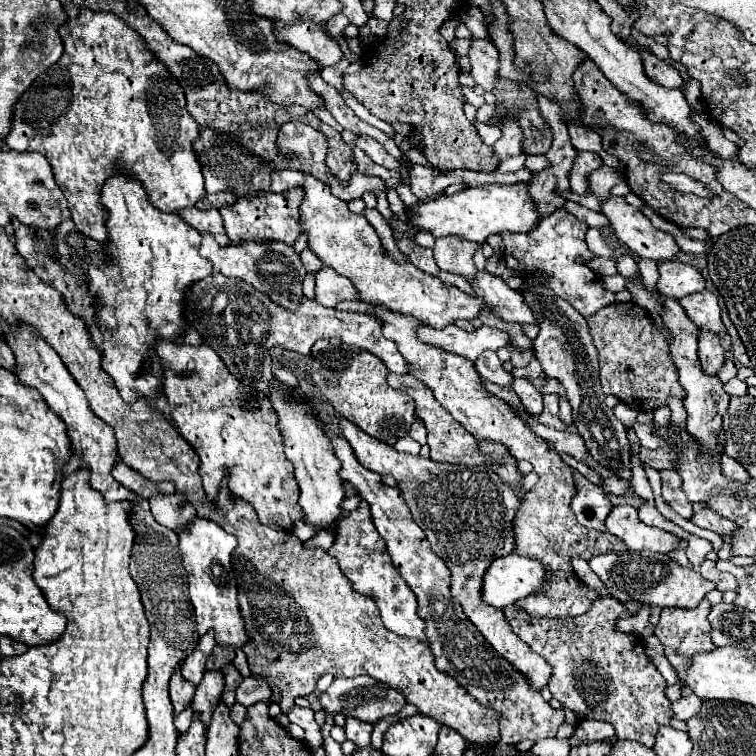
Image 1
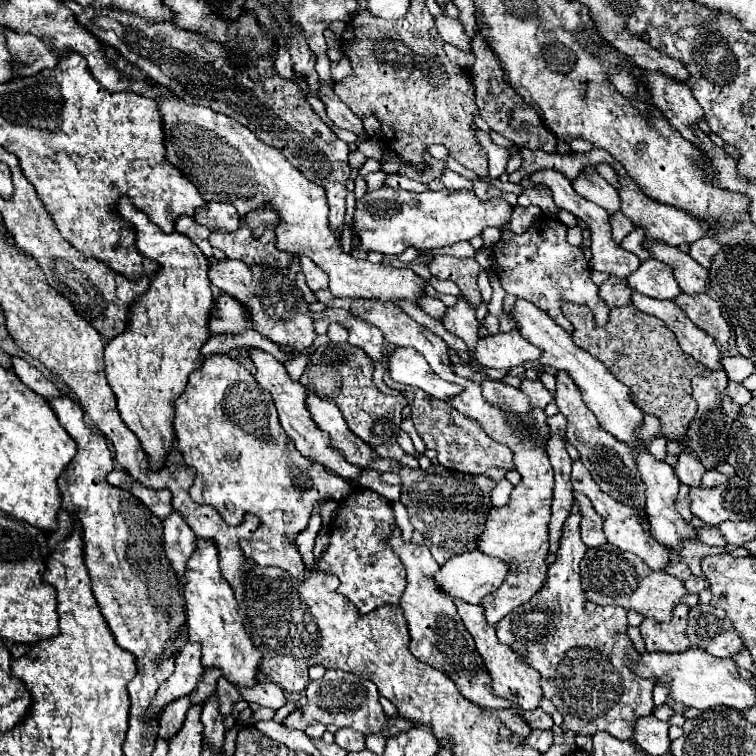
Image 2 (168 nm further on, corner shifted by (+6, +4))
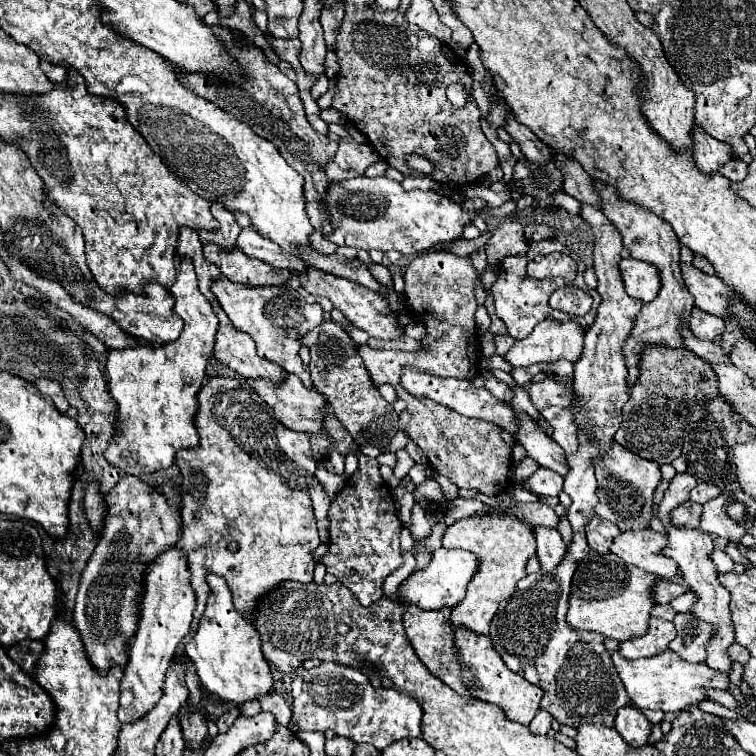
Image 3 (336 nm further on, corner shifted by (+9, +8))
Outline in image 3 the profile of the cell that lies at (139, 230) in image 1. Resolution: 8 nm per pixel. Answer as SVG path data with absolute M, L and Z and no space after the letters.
M181 260L179 274L167 290L175 300L173 312L185 322L181 336L161 346L113 348L107 352L107 376L111 394L119 404L119 424L105 456L131 476L169 468L179 448L193 448L199 440L193 416L197 410L197 392L213 354L217 316L209 300L197 288L193 260Z

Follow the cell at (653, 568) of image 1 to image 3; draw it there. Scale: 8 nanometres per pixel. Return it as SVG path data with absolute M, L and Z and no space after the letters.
M589 552L577 566L573 576L573 588L569 598L567 622L577 630L599 632L607 638L629 640L633 636L643 636L649 628L651 610L655 608L655 574L641 572L639 568L621 564L621 558L613 552L599 554Z

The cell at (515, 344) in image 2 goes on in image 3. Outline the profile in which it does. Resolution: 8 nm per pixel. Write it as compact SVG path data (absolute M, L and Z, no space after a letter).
M545 320L537 324L537 328L503 354L511 366L531 366L541 362L557 362L557 360L579 360L583 350L585 330L575 322L553 322Z

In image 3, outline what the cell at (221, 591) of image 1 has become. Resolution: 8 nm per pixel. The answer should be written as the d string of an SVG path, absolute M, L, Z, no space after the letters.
M207 572L205 580L209 584L207 606L195 636L185 644L185 654L195 664L201 684L211 694L217 694L219 698L237 704L253 700L255 696L261 696L265 692L271 692L273 676L269 670L269 662L261 654L259 648L261 642L257 632L253 632L253 626L235 610L225 578Z

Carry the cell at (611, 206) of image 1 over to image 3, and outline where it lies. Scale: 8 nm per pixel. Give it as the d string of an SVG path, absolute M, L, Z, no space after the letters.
M681 264L681 270L683 270L685 286L695 296L695 306L709 314L727 318L729 316L729 310L727 310L729 296L733 290L717 276L705 274L699 268L695 268L693 264Z

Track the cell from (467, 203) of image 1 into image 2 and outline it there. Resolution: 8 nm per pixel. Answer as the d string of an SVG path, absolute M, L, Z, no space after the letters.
M380 188L368 190L362 198L356 200L356 212L350 228L352 234L360 240L356 250L398 256L410 246L418 252L426 252L456 244L460 240L470 240L482 234L482 230L488 226L504 226L510 220L510 214L512 206L508 206L504 200L480 202L472 190L426 190L416 194L406 190Z

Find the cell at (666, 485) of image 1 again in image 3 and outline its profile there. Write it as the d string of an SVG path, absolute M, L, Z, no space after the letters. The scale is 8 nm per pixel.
M685 500L685 504L681 504L673 510L673 520L675 520L675 524L697 528L699 526L699 514L701 514L701 506L693 500Z

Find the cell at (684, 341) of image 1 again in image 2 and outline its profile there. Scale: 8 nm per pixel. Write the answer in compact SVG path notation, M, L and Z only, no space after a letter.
M682 452L678 458L678 464L674 466L674 472L680 484L686 484L692 488L692 486L700 486L700 478L706 472L706 468L702 466L702 462L696 460L692 452Z

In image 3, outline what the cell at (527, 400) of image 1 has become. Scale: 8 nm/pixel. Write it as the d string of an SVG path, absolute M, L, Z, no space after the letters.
M545 378L527 386L529 398L537 410L547 406L569 406L571 404L571 378Z

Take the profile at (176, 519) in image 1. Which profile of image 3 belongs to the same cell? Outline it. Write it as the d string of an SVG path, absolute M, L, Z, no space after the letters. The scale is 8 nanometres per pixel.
M171 546L167 552L161 552L153 564L149 566L149 574L145 578L145 598L137 634L131 642L129 664L125 666L125 676L121 680L121 708L119 720L133 722L145 716L159 700L163 678L173 660L179 644L191 630L193 610L195 610L195 590L191 588L191 572L187 566L187 554Z

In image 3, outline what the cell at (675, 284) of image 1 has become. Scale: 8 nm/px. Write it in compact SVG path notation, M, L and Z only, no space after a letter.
M625 258L621 260L619 268L629 296L639 298L643 302L651 302L657 296L661 288L661 274L653 264L639 262L635 258Z

